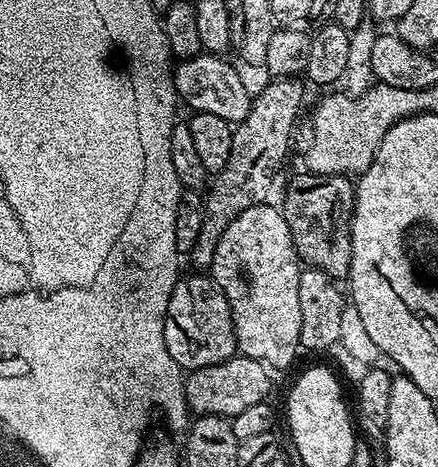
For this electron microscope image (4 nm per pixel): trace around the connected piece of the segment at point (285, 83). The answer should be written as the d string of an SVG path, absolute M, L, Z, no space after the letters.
M275 77L263 87L263 92L257 94L251 100L251 108L248 116L233 127L233 150L229 153L229 162L225 169L214 172L209 183L207 195L207 207L202 208L203 220L201 221L201 233L197 236L197 245L190 253L190 262L196 263L196 268L210 268L213 261L213 253L217 249L217 241L221 241L221 233L229 229L229 221L233 221L245 209L249 209L258 203L268 202L271 186L275 183L275 174L283 167L287 159L287 150L291 147L291 134L295 131L295 122L299 119L299 110L303 107L303 87L300 80L295 77Z

